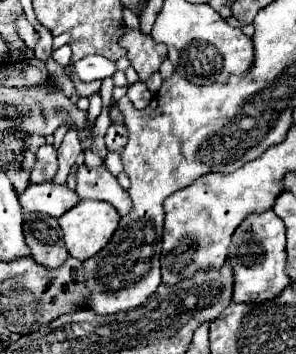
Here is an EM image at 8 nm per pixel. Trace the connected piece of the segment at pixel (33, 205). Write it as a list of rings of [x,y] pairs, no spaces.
[[[51,182],[29,184],[23,192],[17,194],[23,212],[41,212],[59,218],[65,210],[79,202],[77,194],[67,186],[57,186]]]

